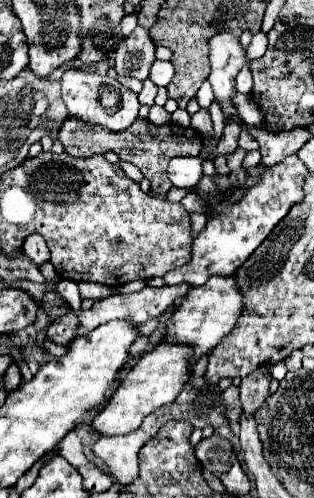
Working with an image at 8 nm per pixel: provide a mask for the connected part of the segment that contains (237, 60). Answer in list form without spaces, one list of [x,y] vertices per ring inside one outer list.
[[[222,30],[216,36],[212,36],[208,40],[208,48],[210,48],[210,64],[212,64],[212,72],[208,80],[214,88],[214,96],[222,104],[222,112],[226,116],[238,118],[238,112],[232,106],[232,96],[236,94],[234,80],[248,60],[246,50],[242,48],[240,38],[228,30]]]

